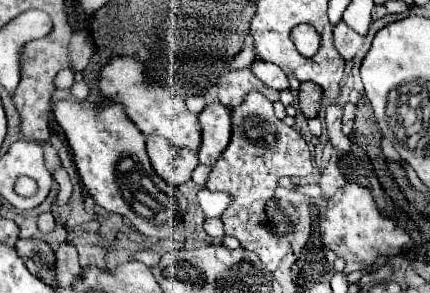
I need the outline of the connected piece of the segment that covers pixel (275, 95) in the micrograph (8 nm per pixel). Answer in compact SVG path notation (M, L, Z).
M227 68L221 78L219 78L219 100L225 106L237 106L243 102L243 96L247 92L261 92L265 94L271 102L279 100L279 92L277 90L269 90L269 86L265 86L253 72L251 68L241 68L241 70L233 70Z

